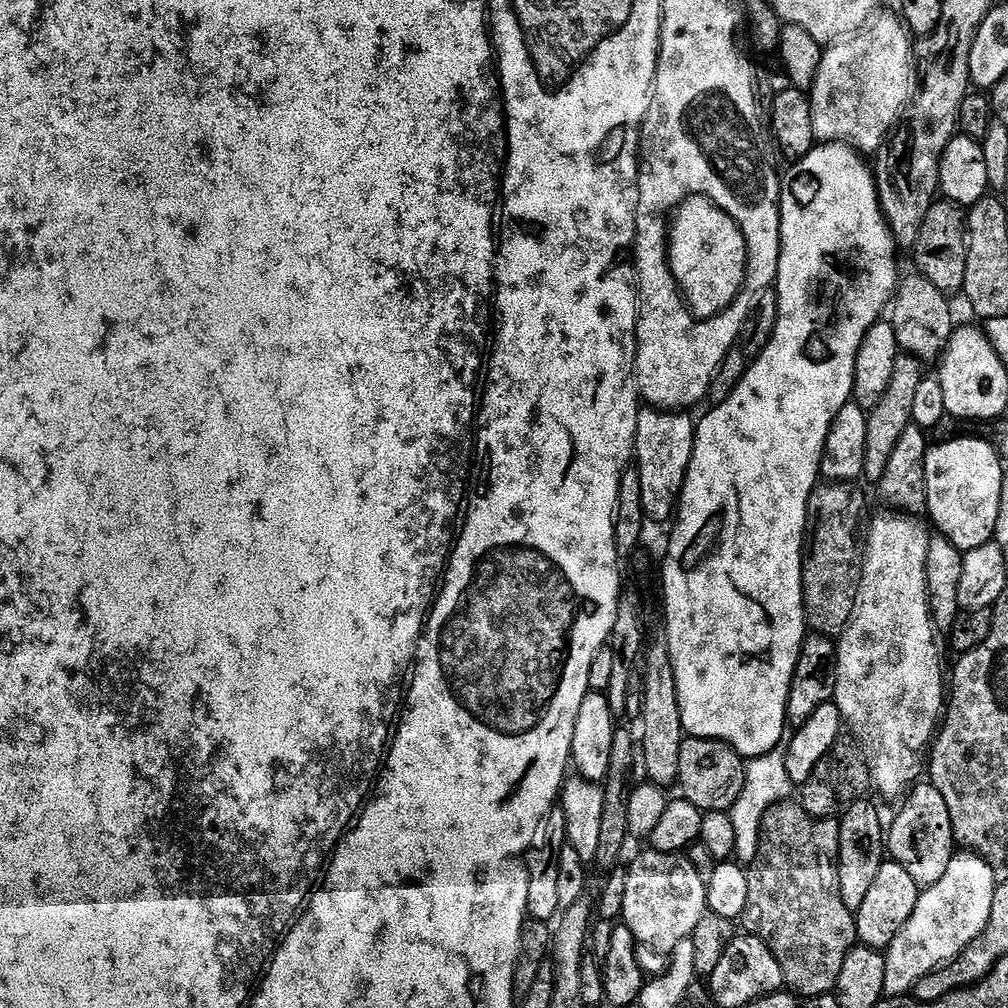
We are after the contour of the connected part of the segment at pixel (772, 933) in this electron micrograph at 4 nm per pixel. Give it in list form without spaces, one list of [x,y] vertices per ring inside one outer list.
[[[792,798],[766,810],[756,857],[746,868],[748,897],[742,924],[766,942],[782,966],[783,983],[800,998],[829,995],[842,974],[848,951],[858,944],[855,923],[844,924],[839,862],[839,819],[811,816]]]

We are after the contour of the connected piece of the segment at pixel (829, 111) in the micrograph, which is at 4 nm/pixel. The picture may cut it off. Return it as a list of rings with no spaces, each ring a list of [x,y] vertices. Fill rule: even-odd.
[[[893,16],[877,19],[855,36],[823,49],[824,57],[810,89],[817,141],[843,142],[861,153],[875,154],[885,143],[884,135],[895,126],[900,111],[909,107],[914,92],[913,41],[908,29]]]

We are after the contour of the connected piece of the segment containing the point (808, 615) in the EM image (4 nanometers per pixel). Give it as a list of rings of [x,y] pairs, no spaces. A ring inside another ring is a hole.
[[[824,482],[810,494],[804,550],[804,618],[807,627],[821,636],[840,637],[856,605],[853,593],[840,588],[840,584],[848,584],[852,580],[848,573],[848,556],[856,552],[856,523],[860,520],[860,507],[864,504],[864,496],[856,487],[852,482]]]

